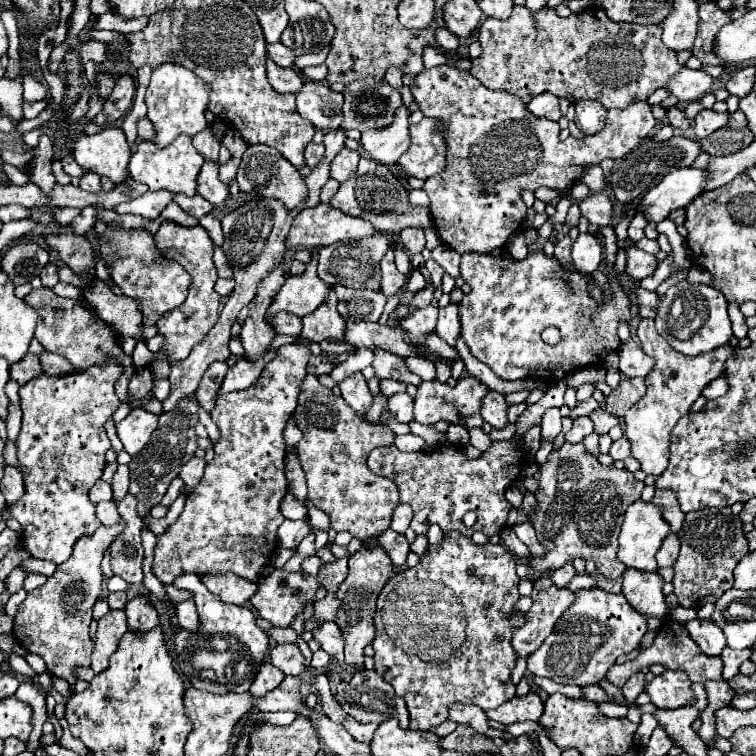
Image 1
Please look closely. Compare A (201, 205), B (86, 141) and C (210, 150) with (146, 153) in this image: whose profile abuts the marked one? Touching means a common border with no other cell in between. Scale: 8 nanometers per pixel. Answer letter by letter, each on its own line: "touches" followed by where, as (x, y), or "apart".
A: touches (186, 194)
B: touches (128, 163)
C: touches (196, 149)

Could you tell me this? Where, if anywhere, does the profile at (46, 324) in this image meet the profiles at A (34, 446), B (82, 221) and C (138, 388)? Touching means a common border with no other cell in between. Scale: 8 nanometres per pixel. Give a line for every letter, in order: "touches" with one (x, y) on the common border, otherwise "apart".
A: touches (118, 379)
B: apart
C: touches (128, 385)

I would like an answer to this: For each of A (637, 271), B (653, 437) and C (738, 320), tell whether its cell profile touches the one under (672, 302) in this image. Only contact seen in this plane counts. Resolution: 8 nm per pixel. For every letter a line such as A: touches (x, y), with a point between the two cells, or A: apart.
A: apart
B: touches (679, 350)
C: touches (730, 319)

